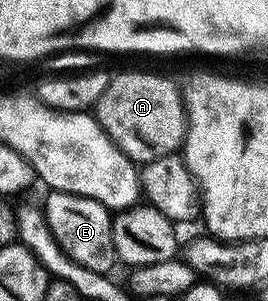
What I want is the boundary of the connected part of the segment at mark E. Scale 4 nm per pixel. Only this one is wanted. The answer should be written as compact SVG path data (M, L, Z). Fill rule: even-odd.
M60 190L48 193L46 196L48 197L47 202L45 201L47 223L59 247L77 264L93 272L110 275L111 269L117 266L115 245L111 235L112 211L97 200L76 194L66 194Z

